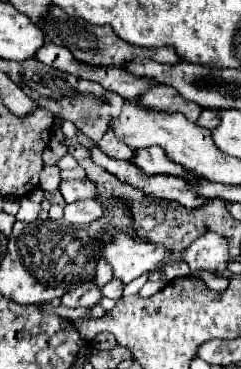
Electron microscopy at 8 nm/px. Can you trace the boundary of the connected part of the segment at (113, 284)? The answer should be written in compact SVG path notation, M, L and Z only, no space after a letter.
M112 278L104 288L104 296L112 298L112 300L120 300L122 298L122 290L124 290L124 282L118 278Z

